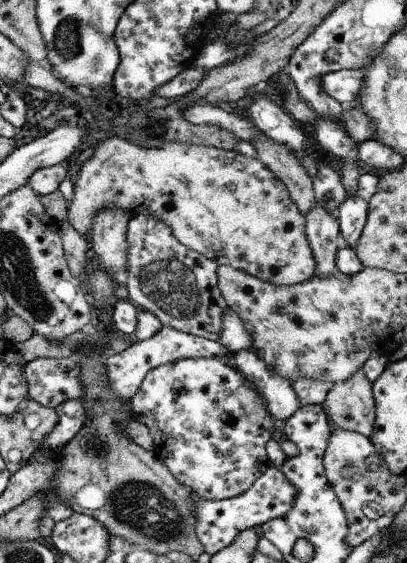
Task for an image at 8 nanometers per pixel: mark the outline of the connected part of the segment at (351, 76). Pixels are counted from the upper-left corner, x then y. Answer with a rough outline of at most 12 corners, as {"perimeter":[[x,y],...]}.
{"perimeter":[[365,70],[321,76],[321,90],[338,103],[357,103]]}

